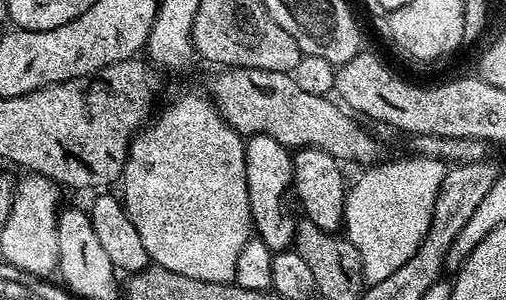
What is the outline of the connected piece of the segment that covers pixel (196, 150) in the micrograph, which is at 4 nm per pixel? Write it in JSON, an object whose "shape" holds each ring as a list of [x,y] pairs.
{"shape":[[[205,93],[182,94],[171,106],[164,107],[162,115],[160,114],[161,110],[149,125],[135,134],[134,141],[130,143],[130,153],[126,155],[126,163],[120,179],[122,205],[127,216],[132,220],[136,228],[136,236],[140,236],[140,244],[144,244],[146,254],[153,265],[163,266],[172,272],[180,272],[180,276],[192,276],[196,280],[233,282],[240,248],[244,248],[244,244],[252,236],[252,212],[248,204],[248,180],[246,179],[246,143],[243,135],[238,134],[218,115],[218,109]]]}

